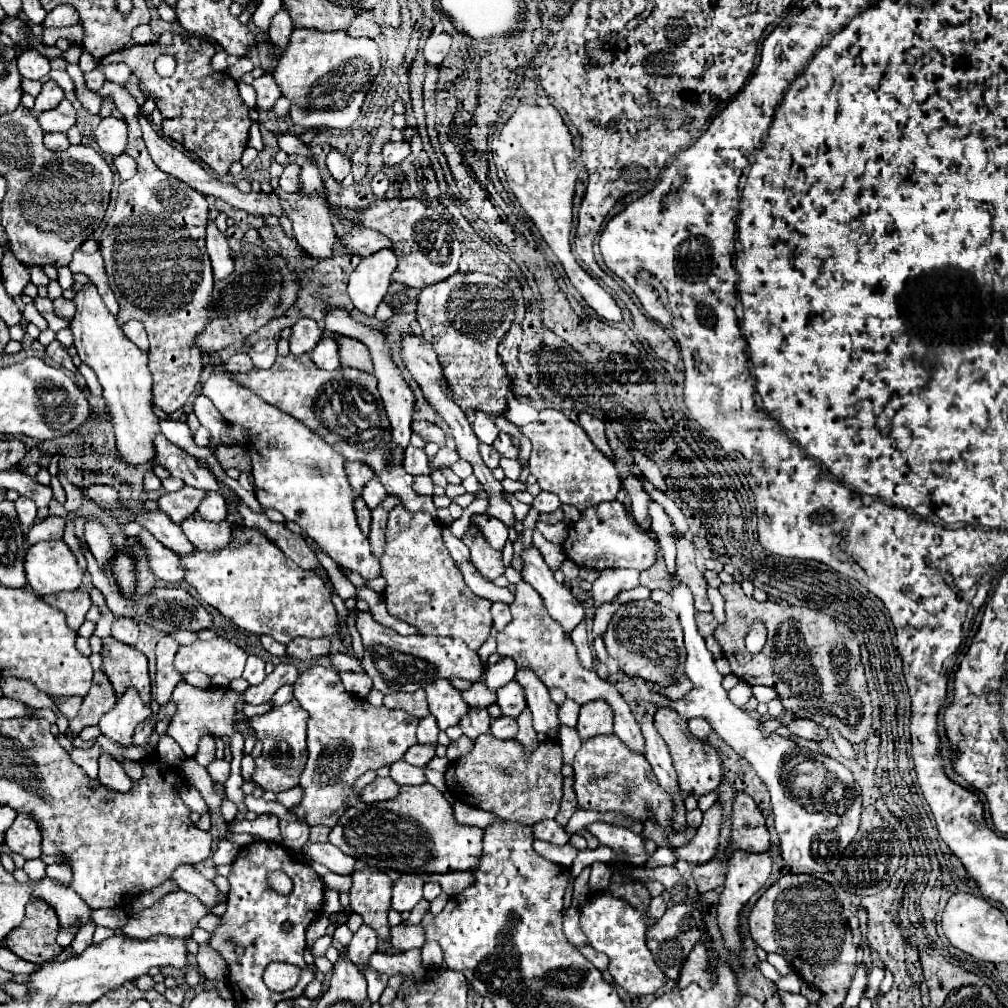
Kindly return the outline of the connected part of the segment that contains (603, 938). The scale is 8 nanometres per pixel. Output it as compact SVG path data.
M610 892L592 894L580 908L580 928L586 934L588 946L592 946L598 952L604 952L610 958L608 972L612 974L614 982L630 994L638 994L638 996L654 994L668 980L666 974L656 966L652 952L648 950L644 940L648 926L652 922L658 922L666 910L668 906L662 896L652 898L650 906L644 912L640 912L628 902L624 902L622 898L612 896Z

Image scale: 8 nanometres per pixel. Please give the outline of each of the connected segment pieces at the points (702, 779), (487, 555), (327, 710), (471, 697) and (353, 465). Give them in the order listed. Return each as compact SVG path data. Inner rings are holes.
M658 708L656 714L654 714L654 726L658 730L658 734L664 738L668 750L670 750L670 756L672 756L672 762L674 762L674 768L678 772L678 784L682 788L682 792L686 794L692 794L692 796L704 796L712 790L718 788L718 784L722 782L722 764L720 764L720 758L716 754L716 750L694 738L686 726L686 720L680 718L678 714L674 714L672 710L666 710L666 708Z
M470 524L470 528L466 530L466 534L462 536L462 542L470 548L470 558L472 564L476 566L476 570L486 578L486 580L494 580L498 576L504 574L504 562L502 562L502 552L494 550L488 540L484 538L484 534Z
M312 666L294 682L294 698L308 710L308 762L300 778L304 800L294 812L310 826L336 826L346 808L342 802L350 796L352 784L366 770L378 770L400 760L416 740L418 718L404 710L390 710L386 706L372 706L364 698L356 698L342 688L336 670Z
M474 682L468 690L462 690L460 694L468 706L488 708L492 702L496 702L496 694L490 692L484 682Z
M346 462L346 474L356 494L362 492L362 486L366 484L366 480L376 476L374 470L370 470L370 466L366 466L364 462Z

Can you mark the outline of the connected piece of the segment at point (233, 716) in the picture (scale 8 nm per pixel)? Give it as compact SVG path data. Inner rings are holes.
M182 682L182 684L178 684L174 688L172 700L176 704L176 714L170 720L170 726L168 726L166 734L180 744L180 748L184 750L184 754L188 758L192 758L196 754L198 740L202 736L206 736L206 734L218 736L218 738L232 736L234 734L234 728L238 728L244 736L250 734L250 728L244 726L238 720L238 712L236 712L238 692L234 692L230 688L206 688L206 690L200 690L200 688L194 688L194 686Z

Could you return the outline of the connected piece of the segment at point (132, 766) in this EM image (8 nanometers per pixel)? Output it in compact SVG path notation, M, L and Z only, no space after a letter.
M116 758L116 760L122 764L124 772L126 772L132 780L140 780L140 778L144 776L144 772L138 762L134 762L134 760L124 760L124 758Z

